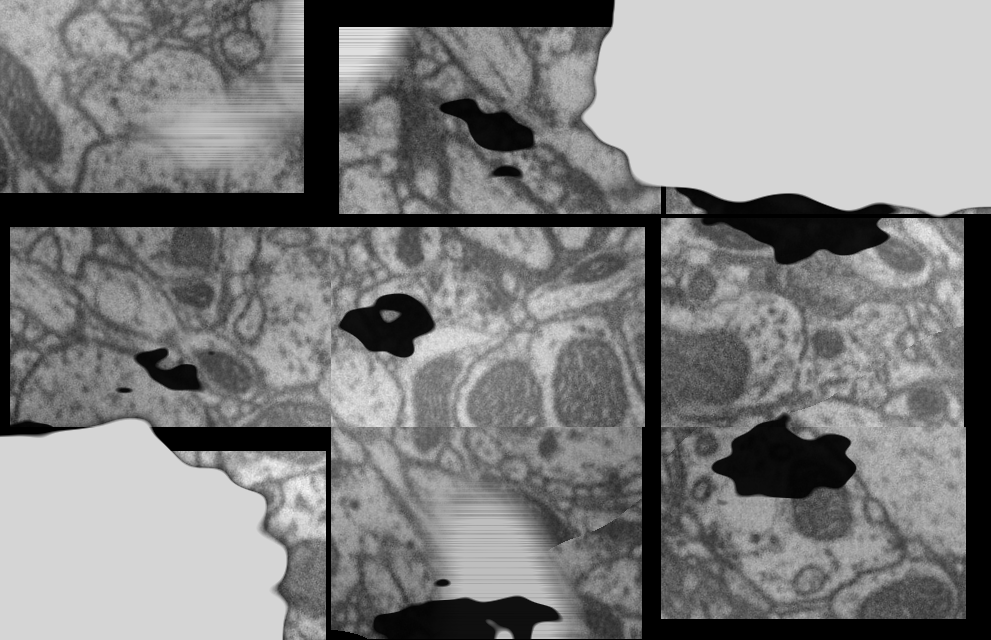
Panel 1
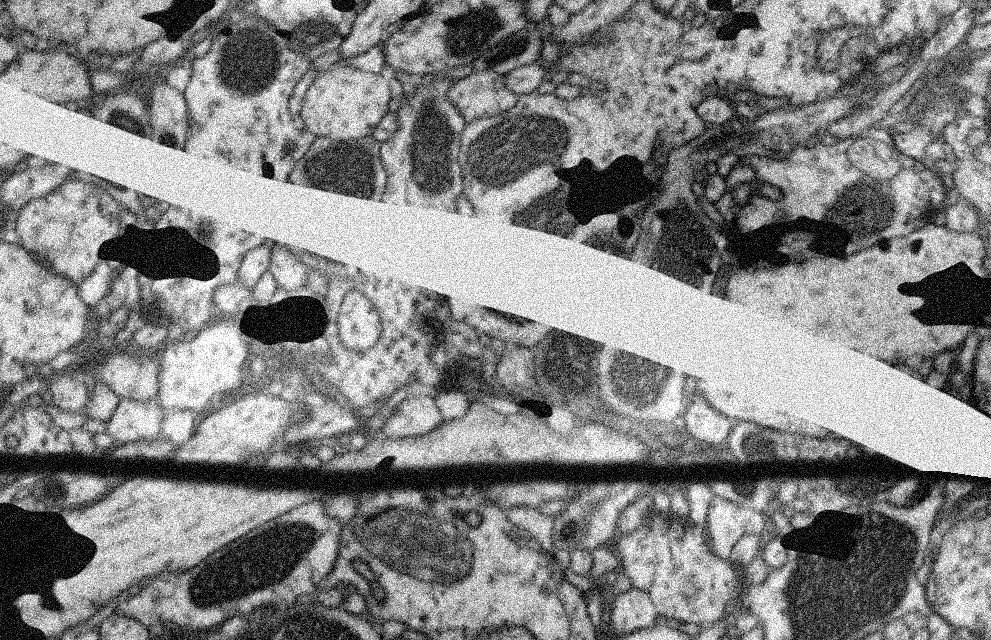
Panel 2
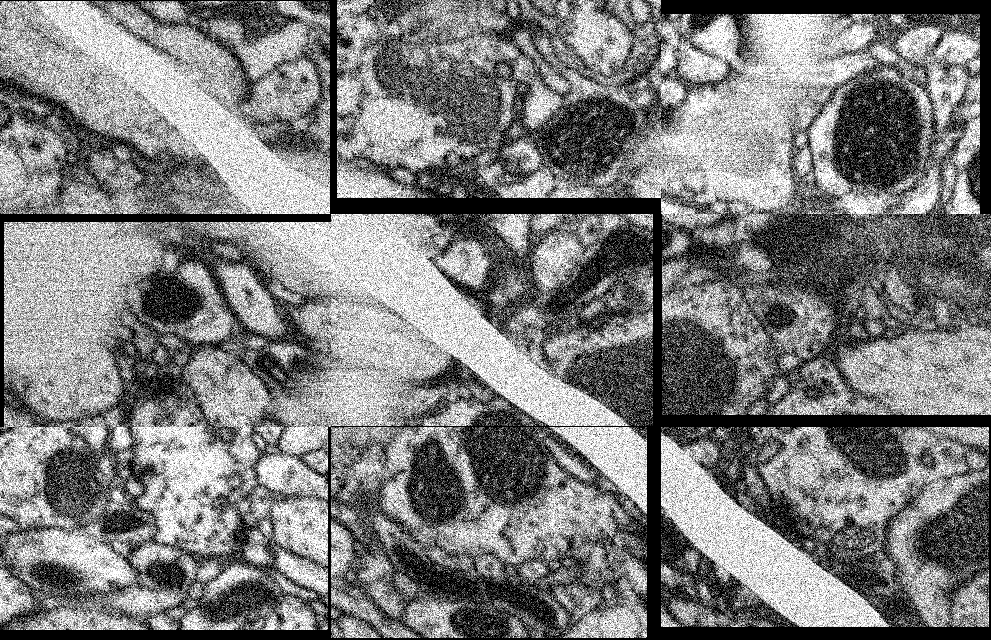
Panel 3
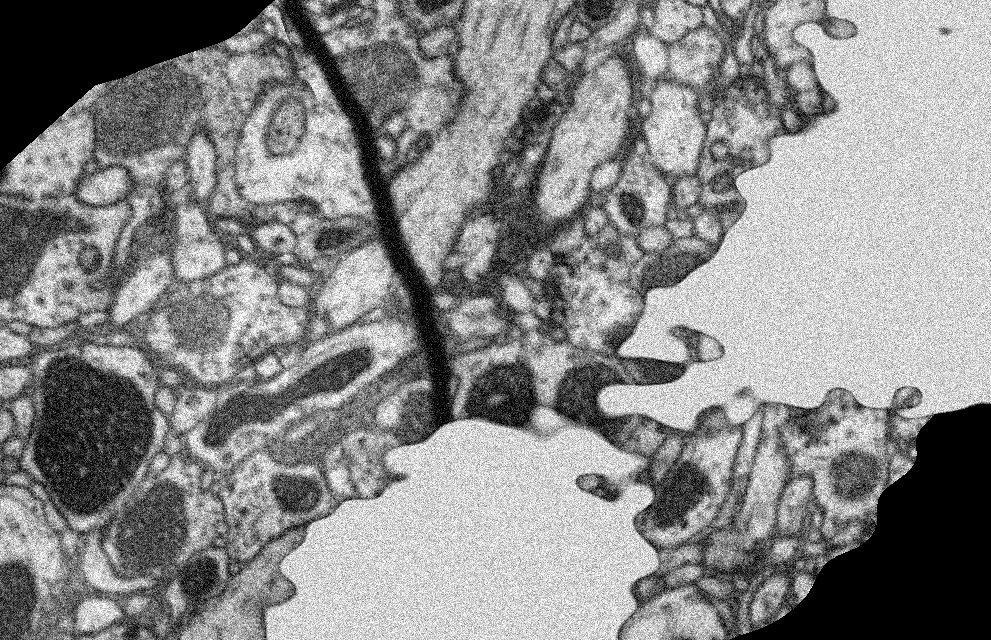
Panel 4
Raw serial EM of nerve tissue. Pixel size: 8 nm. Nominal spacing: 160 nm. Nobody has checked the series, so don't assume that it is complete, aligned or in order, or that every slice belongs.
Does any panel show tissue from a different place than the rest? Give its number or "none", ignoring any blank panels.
none

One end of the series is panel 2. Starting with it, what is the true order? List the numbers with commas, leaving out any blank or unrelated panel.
2, 4, 1, 3

